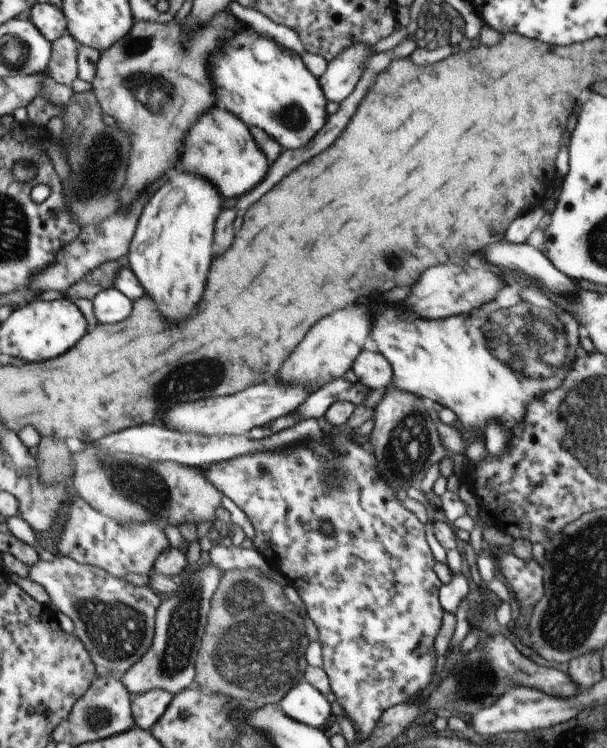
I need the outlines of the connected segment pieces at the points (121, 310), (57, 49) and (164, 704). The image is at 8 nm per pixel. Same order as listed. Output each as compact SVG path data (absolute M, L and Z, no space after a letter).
M115 287L102 290L91 300L93 314L99 324L114 325L129 317L133 302Z
M68 32L53 43L51 61L47 70L55 82L71 86L77 79L78 46L79 43Z
M159 689L133 696L131 710L136 727L146 731L152 731L156 722L163 718L164 712L166 712L172 700L172 695L166 690Z

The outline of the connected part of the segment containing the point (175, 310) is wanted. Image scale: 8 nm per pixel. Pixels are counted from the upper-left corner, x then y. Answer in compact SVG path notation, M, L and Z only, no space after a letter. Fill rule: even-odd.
M178 172L172 178L167 178L164 184L154 192L154 196L146 202L140 214L127 255L129 268L138 278L146 295L155 301L159 312L170 320L188 316L204 294L206 276L214 256L212 254L214 224L220 210L222 210L220 192L207 179L192 172Z

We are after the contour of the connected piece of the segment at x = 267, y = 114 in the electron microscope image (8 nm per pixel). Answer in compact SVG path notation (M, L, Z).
M241 24L241 28L232 35L229 35L225 46L221 49L221 52L211 59L209 63L209 69L214 72L214 88L216 88L216 96L220 100L220 104L224 104L226 110L231 114L234 114L239 120L242 120L246 125L260 128L264 130L273 140L276 140L283 149L298 149L303 148L308 145L308 142L312 138L316 137L316 134L326 125L329 112L327 110L328 101L325 98L324 92L319 84L319 78L315 78L306 66L304 62L300 59L300 55L295 54L294 52L285 50L282 46L276 44L268 38L260 37L258 34L255 34L248 26Z

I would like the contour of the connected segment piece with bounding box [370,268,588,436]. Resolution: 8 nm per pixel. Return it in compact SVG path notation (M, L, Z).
M498 268L496 270L505 272L497 274L503 287L491 302L478 309L446 319L427 320L419 318L417 314L404 314L401 304L395 303L375 315L370 334L380 355L391 365L392 383L400 391L422 399L429 398L434 403L450 409L464 427L467 436L472 432L485 430L490 424L500 424L511 432L525 418L527 407L545 393L560 388L569 370L573 368L573 362L588 355L578 338L580 324L564 307L558 306L556 296L535 285L534 281L512 275L512 271Z

